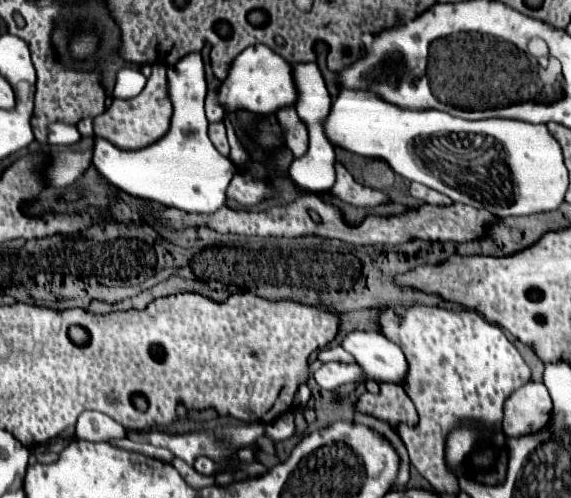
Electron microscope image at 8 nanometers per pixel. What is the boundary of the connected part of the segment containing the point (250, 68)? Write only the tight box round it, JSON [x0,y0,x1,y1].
[219,44,297,116]

